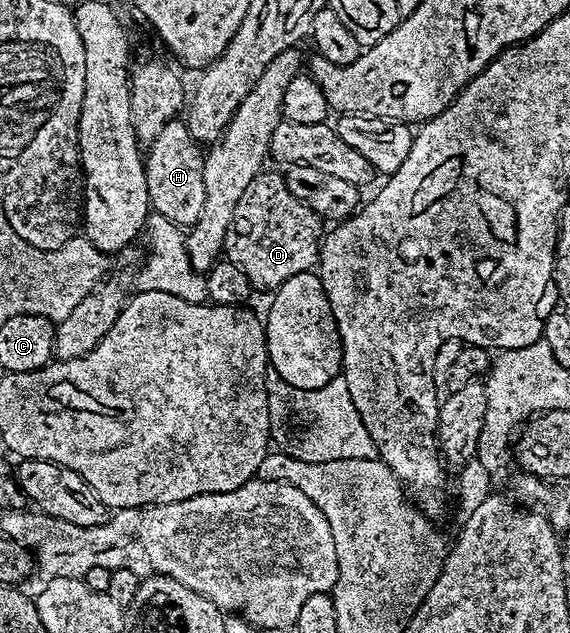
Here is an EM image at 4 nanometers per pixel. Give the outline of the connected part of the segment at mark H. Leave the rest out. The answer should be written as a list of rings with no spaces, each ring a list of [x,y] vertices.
[[[173,122],[166,129],[166,141],[155,143],[144,160],[150,208],[174,224],[193,226],[199,223],[206,206],[206,185],[203,178],[205,153],[190,134],[187,123]]]

